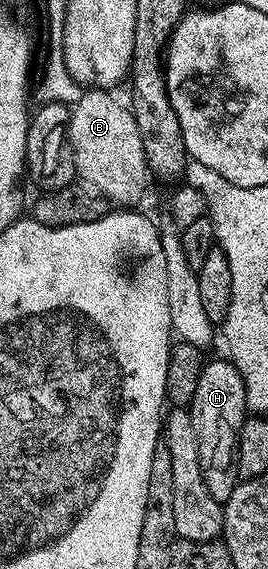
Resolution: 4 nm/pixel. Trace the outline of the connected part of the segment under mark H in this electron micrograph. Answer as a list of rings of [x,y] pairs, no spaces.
[[[206,360],[203,371],[199,377],[199,384],[195,387],[191,412],[195,431],[199,439],[199,455],[201,456],[201,469],[203,479],[207,483],[207,489],[216,501],[224,503],[231,499],[231,491],[239,484],[237,475],[237,445],[240,439],[241,429],[247,418],[247,406],[245,404],[245,379],[232,360],[225,361]]]

